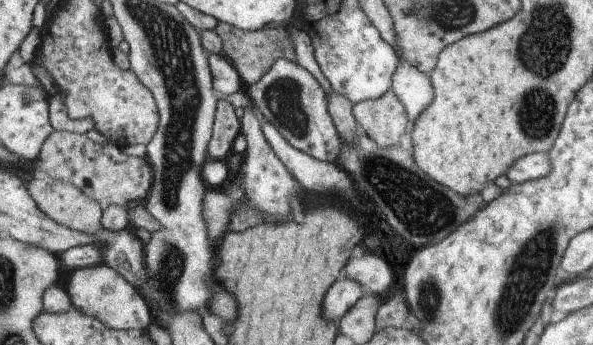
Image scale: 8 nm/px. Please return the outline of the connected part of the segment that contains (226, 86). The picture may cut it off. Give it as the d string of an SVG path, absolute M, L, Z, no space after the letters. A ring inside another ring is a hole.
M208 53L208 65L210 65L210 73L212 73L214 90L220 96L229 97L245 88L238 71L225 55Z

